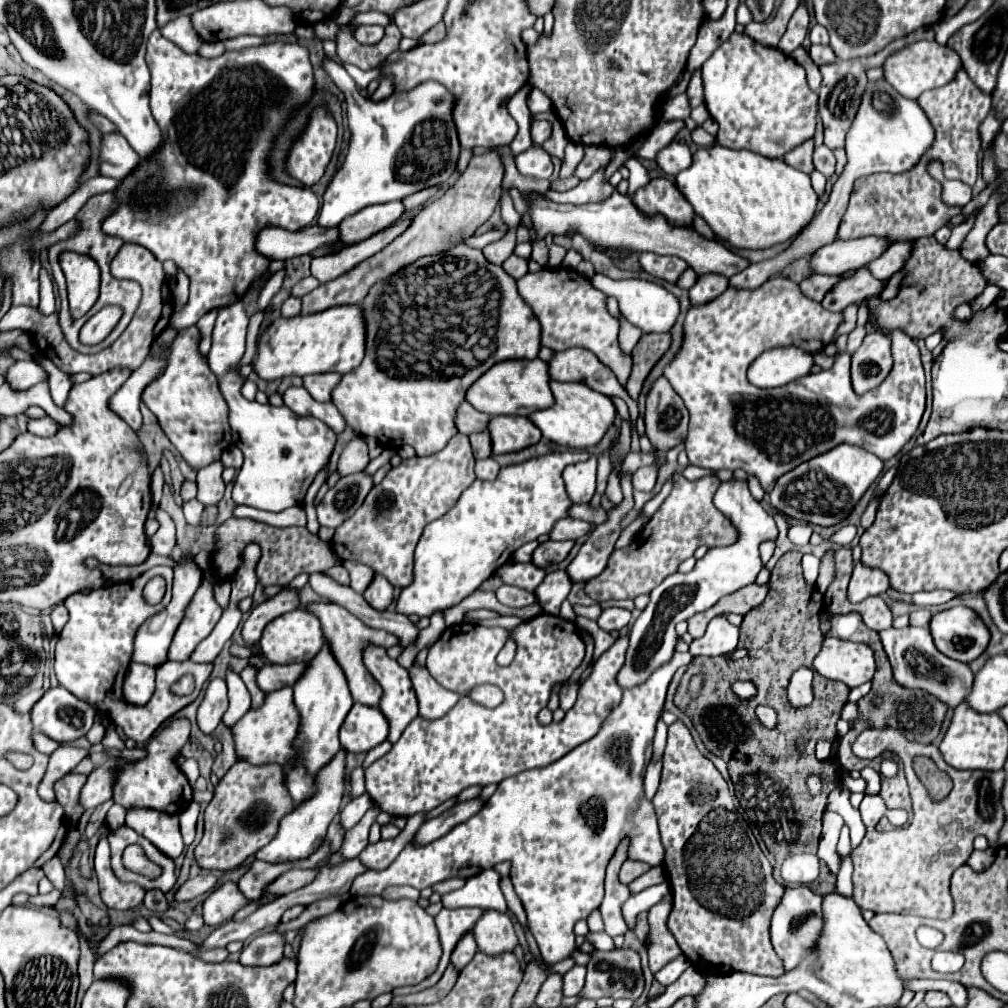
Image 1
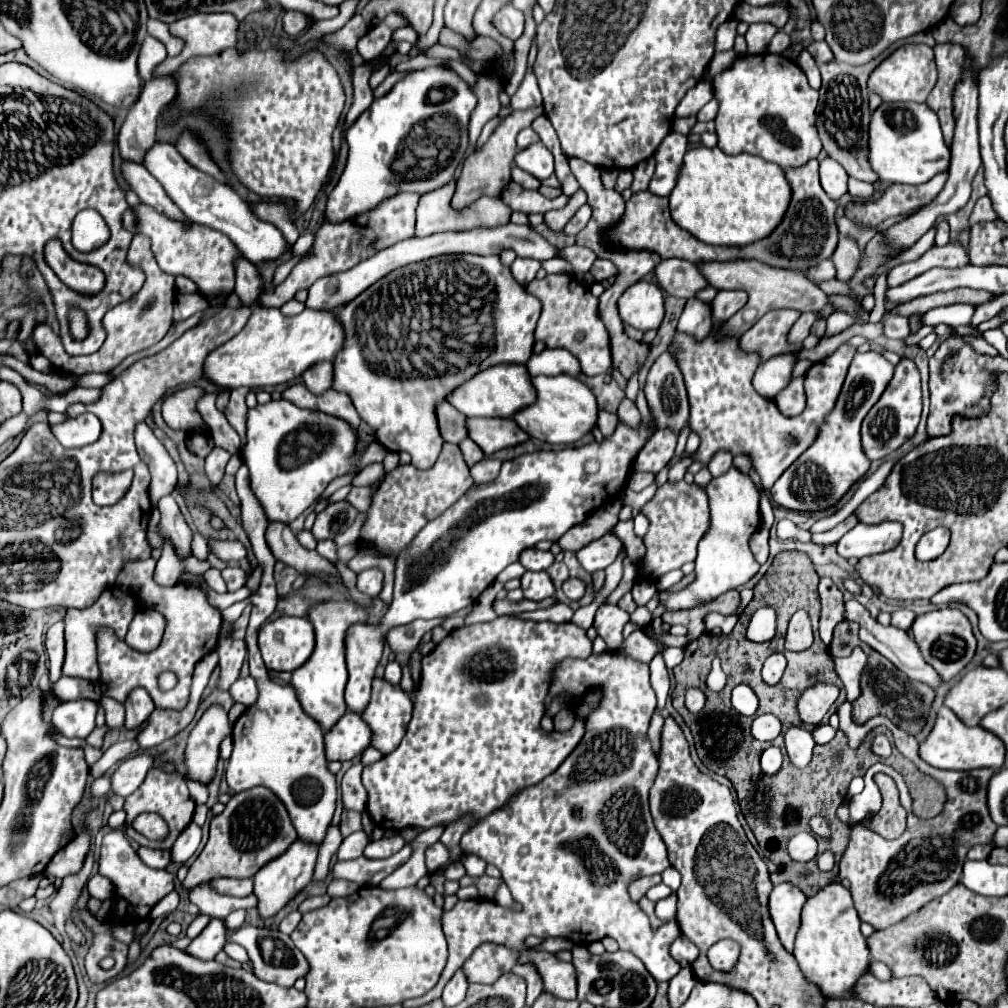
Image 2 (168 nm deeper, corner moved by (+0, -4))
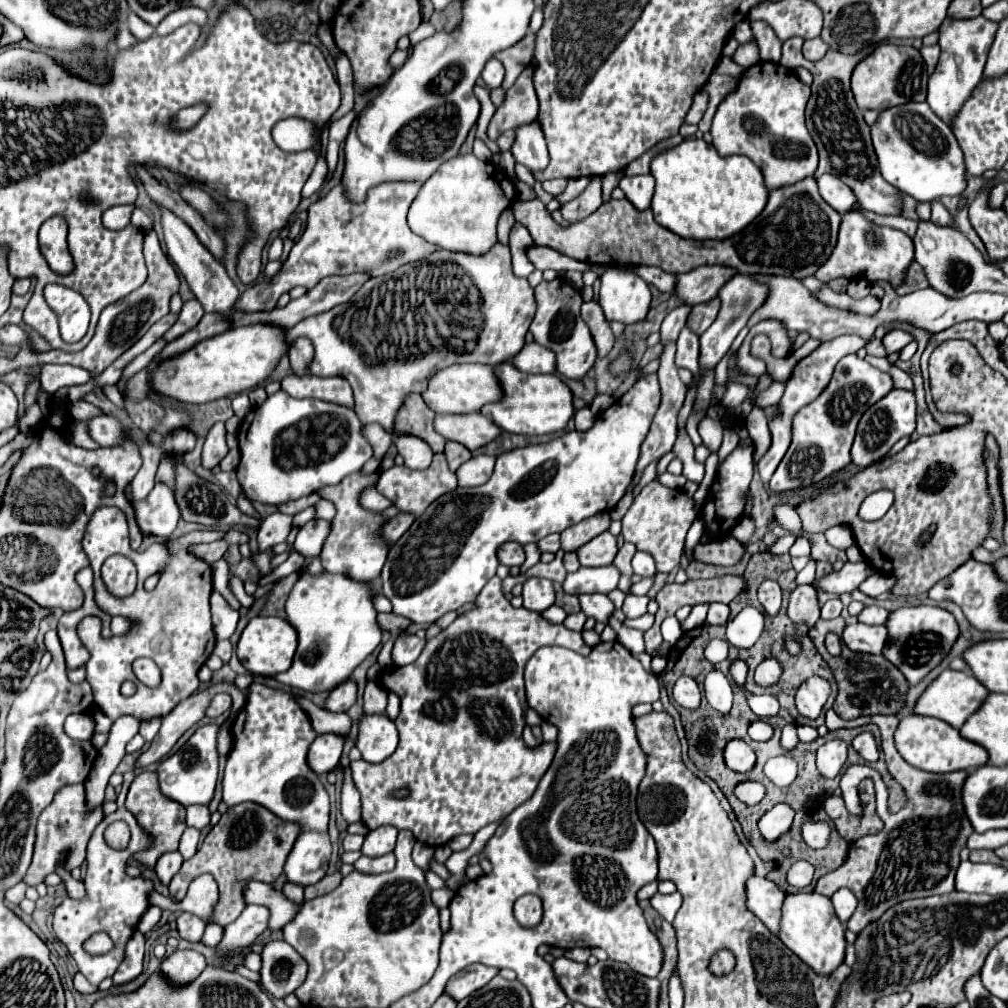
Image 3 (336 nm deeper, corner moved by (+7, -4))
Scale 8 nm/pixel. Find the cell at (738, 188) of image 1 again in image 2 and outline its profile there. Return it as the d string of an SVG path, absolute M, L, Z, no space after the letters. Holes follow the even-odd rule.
M696 147L684 155L676 187L670 193L670 213L678 225L708 245L742 247L770 237L790 205L790 183L784 171L756 155L726 155L718 147Z

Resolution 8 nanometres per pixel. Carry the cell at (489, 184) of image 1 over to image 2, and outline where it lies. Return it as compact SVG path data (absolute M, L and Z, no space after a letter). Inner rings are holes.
M530 109L530 111L514 111L510 113L500 125L498 129L492 133L492 137L488 139L488 143L480 149L480 151L474 151L466 157L464 165L462 165L462 173L456 181L456 193L452 197L452 209L466 209L470 207L478 197L482 195L490 195L490 197L500 197L502 189L510 183L510 169L512 169L512 161L514 161L514 155L518 153L518 147L516 147L516 135L530 127L530 123L542 115L542 109Z

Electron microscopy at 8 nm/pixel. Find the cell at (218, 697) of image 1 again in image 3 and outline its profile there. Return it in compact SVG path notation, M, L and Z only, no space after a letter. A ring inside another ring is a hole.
M205 725L199 727L193 737L179 749L179 753L167 757L159 769L157 769L157 779L159 779L159 789L161 793L171 799L181 803L183 807L189 805L209 805L215 793L217 785L217 773L219 773L219 755L217 755L217 725Z

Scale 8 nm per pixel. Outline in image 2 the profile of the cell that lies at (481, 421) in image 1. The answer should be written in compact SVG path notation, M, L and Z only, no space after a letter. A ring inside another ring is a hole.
M448 401L438 403L436 413L438 413L438 423L440 423L444 441L460 443L462 439L468 437L466 435L466 417L462 413L458 413L458 409L454 409Z

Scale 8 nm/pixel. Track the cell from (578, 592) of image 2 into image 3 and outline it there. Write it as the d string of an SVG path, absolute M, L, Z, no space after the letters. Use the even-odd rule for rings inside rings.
M615 565L609 567L595 567L595 569L587 569L581 567L575 573L569 573L563 589L565 593L571 595L579 595L579 593L609 593L617 587L621 579L621 573Z

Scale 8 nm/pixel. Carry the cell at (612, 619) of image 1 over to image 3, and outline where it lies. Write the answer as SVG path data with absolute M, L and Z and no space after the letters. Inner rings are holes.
M583 593L583 595L577 595L577 599L581 603L581 611L587 617L595 617L601 623L607 623L607 617L615 611L609 597L601 593Z

